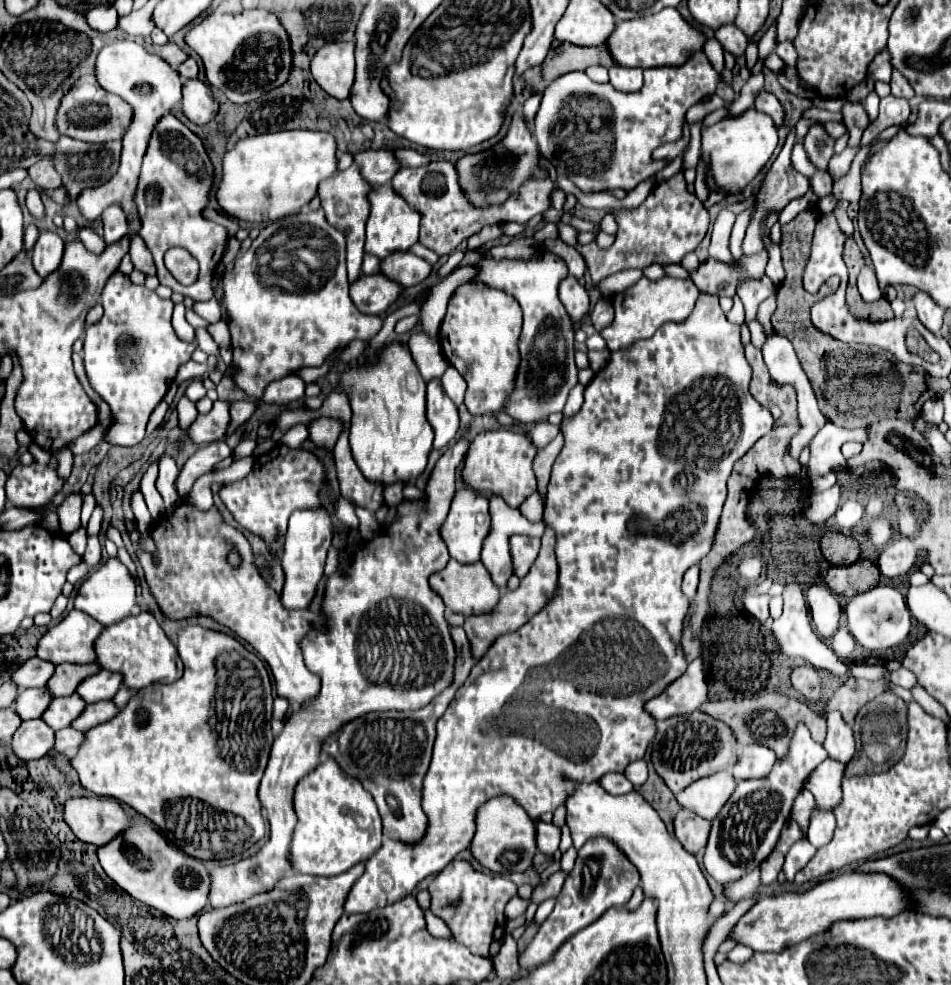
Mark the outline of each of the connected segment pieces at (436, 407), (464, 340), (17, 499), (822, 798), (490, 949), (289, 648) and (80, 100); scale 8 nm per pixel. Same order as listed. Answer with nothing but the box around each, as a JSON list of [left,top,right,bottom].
[[427,379,459,449],[439,281,521,415],[7,443,65,509],[805,757,845,809],[431,861,517,959],[131,503,323,707],[57,75,131,143]]

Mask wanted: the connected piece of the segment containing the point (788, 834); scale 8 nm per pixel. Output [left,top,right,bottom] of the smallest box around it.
[777,823,801,853]

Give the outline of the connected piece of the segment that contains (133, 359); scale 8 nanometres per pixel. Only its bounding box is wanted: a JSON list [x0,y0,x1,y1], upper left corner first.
[83,273,195,447]

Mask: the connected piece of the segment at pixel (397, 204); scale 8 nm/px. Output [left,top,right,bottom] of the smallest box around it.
[365,185,419,259]

